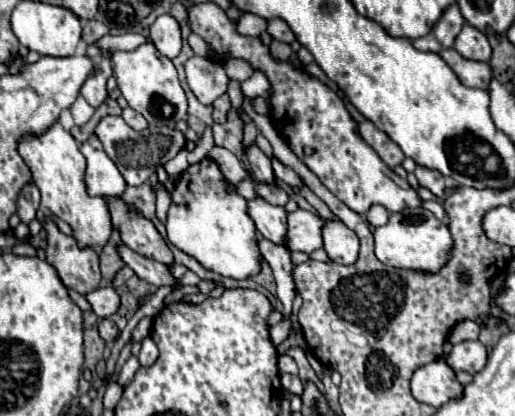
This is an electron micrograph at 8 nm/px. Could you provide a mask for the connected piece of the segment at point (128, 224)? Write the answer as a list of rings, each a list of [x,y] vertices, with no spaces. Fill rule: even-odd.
[[[107,198],[107,202],[113,224],[121,230],[123,244],[141,256],[147,256],[173,268],[173,254],[157,232],[157,228],[147,218],[129,210],[129,206],[121,198]]]

